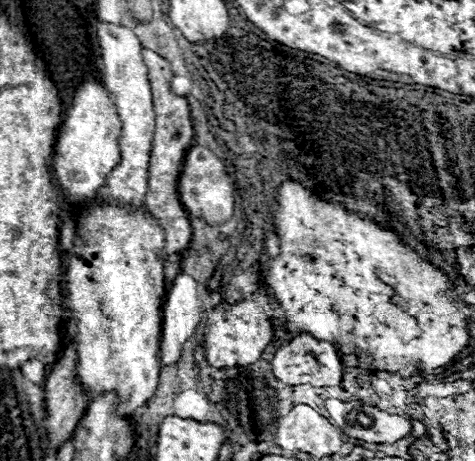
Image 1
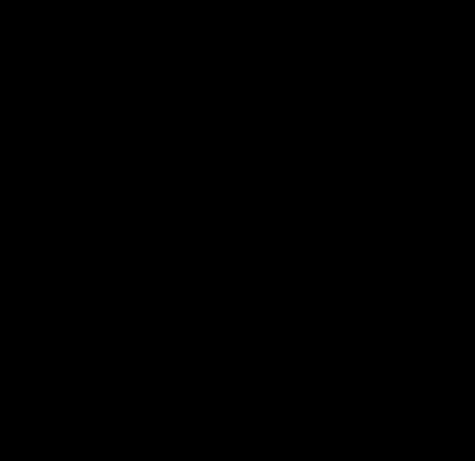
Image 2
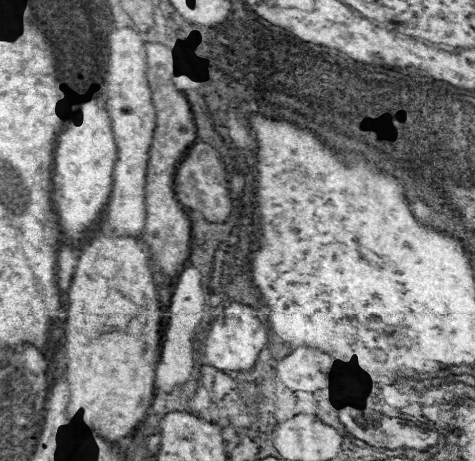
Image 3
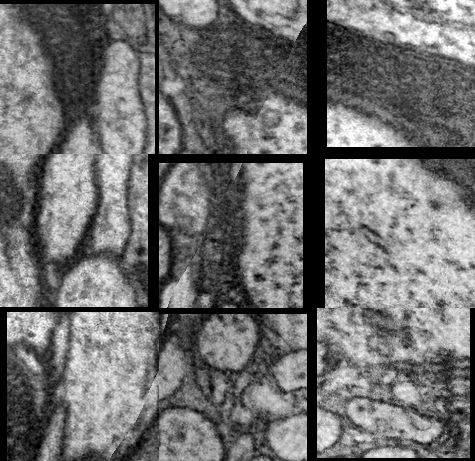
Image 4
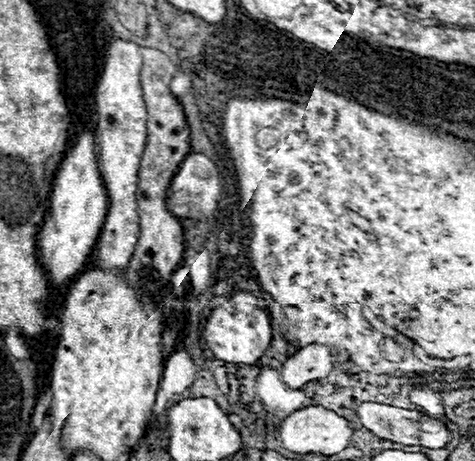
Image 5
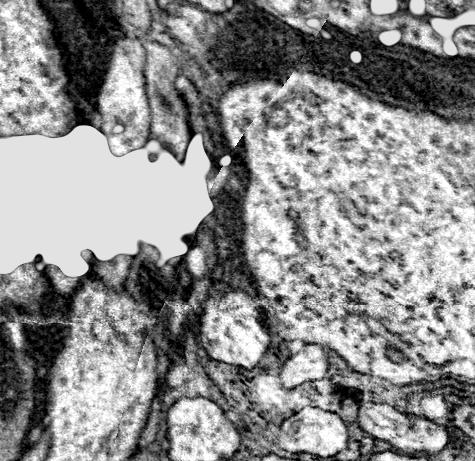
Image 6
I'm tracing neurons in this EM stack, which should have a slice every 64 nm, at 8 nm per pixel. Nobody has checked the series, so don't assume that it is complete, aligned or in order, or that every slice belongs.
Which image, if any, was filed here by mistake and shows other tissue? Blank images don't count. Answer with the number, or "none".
none

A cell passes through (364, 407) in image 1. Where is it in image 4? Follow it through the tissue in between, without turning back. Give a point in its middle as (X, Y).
(387, 421)

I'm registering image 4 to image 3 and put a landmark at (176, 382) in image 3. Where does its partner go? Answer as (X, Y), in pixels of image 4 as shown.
(171, 379)

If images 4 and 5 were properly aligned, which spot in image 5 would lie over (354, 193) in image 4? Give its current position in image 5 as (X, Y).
(348, 188)

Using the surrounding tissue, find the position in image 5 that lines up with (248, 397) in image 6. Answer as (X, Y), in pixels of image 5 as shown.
(250, 396)

